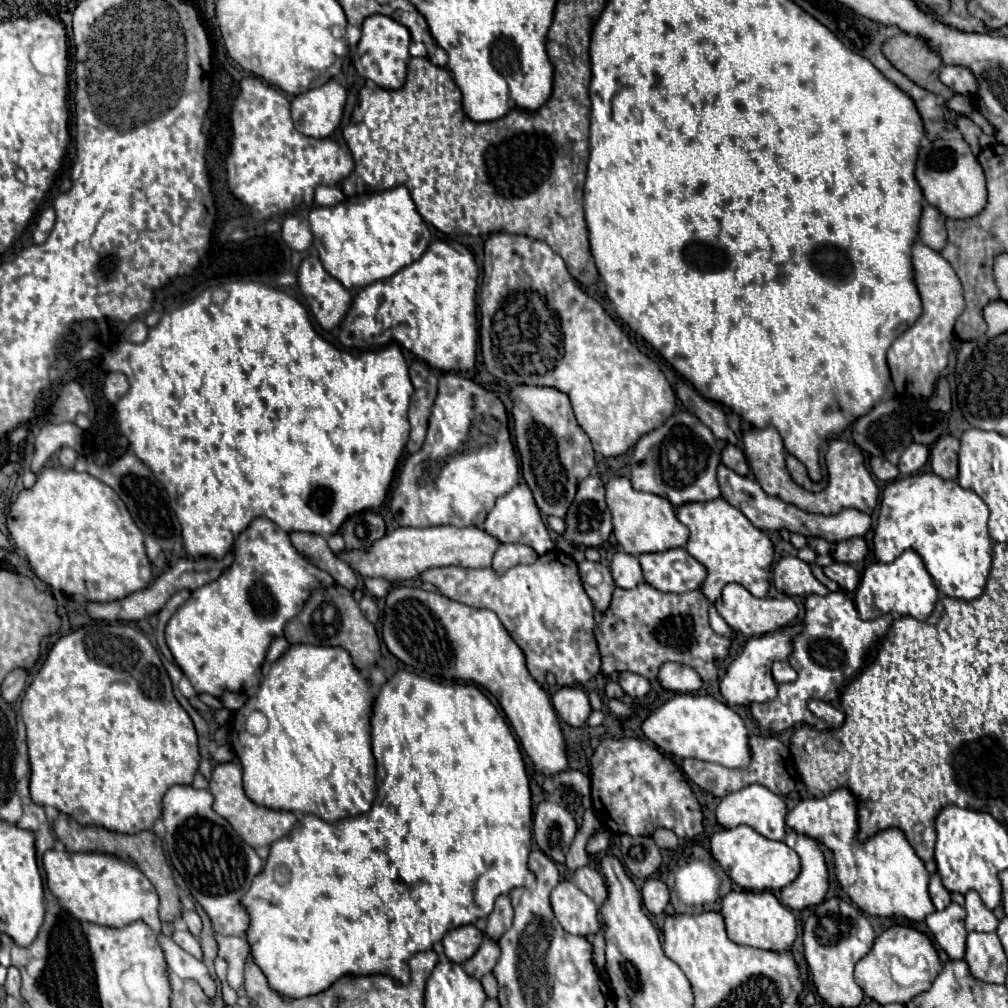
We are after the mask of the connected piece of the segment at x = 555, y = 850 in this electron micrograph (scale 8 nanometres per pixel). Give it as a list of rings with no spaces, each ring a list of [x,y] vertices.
[[[542,800],[534,812],[534,838],[540,850],[554,862],[564,862],[578,824],[570,810],[556,802]]]

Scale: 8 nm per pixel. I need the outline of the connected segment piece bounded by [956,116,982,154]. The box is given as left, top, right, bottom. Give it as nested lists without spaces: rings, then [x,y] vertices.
[[[960,116],[960,118],[956,120],[956,126],[958,126],[958,130],[962,132],[964,140],[970,144],[972,152],[978,154],[978,152],[982,150],[982,148],[980,148],[980,136],[982,136],[982,130],[980,130],[970,118],[966,118],[966,116]]]

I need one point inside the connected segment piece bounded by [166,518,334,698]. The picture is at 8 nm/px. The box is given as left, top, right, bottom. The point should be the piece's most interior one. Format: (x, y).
(267, 584)

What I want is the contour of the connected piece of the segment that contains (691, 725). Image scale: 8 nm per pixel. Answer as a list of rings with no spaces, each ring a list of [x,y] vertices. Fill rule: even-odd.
[[[676,694],[654,710],[642,724],[642,732],[666,752],[678,758],[698,758],[726,768],[744,768],[750,764],[750,746],[744,720],[726,704],[712,696]]]

